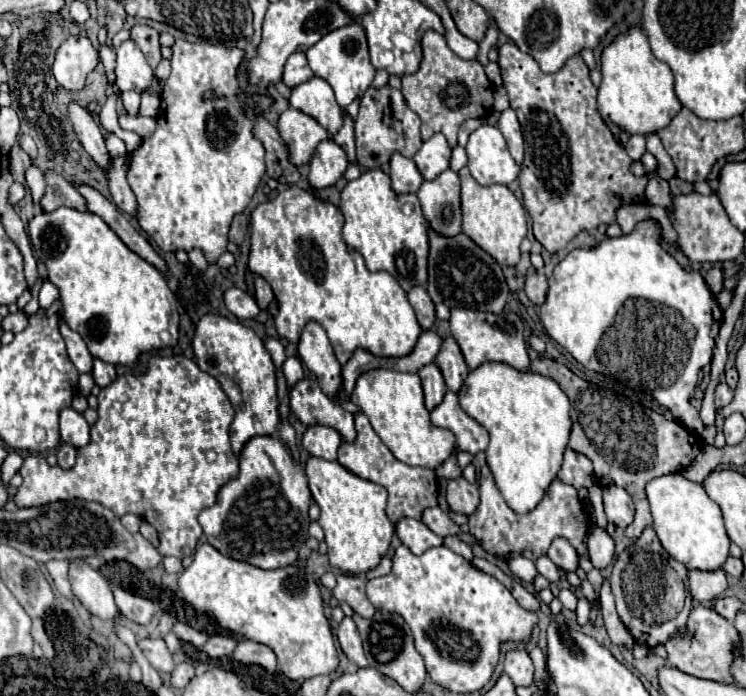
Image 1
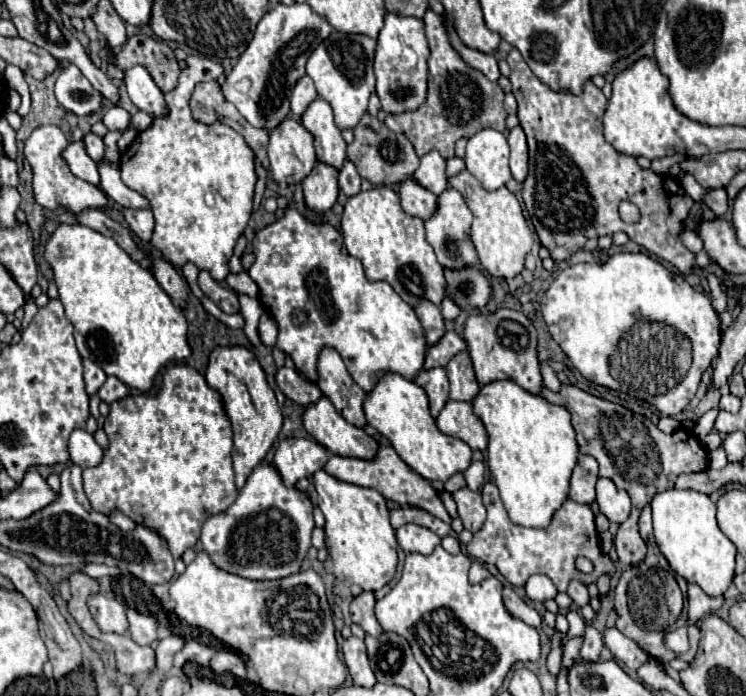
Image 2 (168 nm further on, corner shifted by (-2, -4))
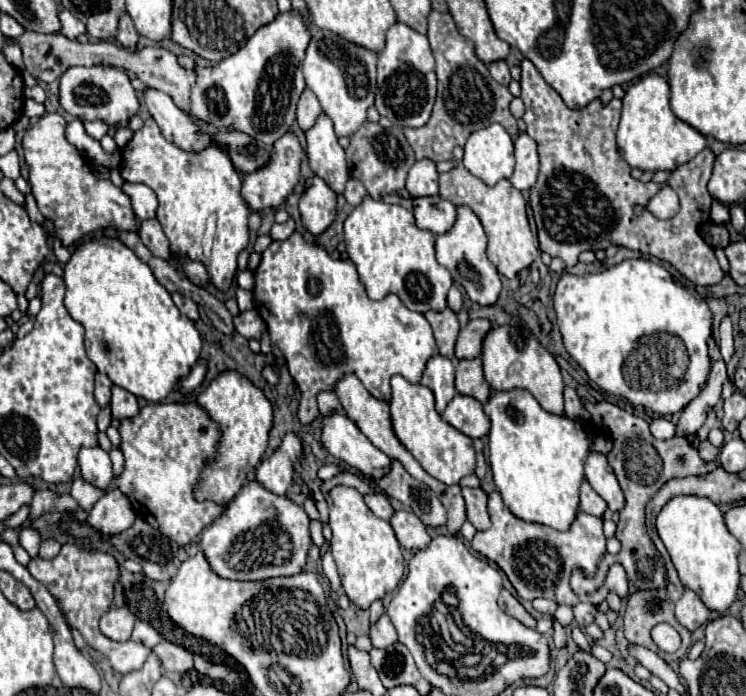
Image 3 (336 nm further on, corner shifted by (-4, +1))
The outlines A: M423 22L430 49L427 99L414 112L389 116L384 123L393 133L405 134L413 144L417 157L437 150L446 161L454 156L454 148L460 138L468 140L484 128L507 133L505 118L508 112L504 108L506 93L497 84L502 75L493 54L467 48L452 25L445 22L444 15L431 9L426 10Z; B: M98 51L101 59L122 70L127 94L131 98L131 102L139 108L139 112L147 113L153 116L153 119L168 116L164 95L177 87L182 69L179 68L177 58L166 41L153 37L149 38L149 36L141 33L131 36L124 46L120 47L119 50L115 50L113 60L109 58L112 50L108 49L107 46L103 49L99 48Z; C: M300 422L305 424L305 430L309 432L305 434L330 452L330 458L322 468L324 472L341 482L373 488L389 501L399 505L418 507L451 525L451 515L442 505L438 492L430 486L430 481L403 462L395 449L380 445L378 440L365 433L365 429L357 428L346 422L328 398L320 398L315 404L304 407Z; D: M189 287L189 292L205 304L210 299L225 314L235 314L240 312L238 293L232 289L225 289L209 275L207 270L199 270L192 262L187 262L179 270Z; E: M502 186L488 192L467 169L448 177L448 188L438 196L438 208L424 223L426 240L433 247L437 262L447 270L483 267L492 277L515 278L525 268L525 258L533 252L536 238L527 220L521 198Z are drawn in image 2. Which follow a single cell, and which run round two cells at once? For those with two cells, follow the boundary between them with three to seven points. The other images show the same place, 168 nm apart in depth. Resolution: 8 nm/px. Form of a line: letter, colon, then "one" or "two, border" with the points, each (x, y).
A: two, border (446, 22), (445, 26), (449, 41), (458, 54), (471, 66), (496, 83)
B: two, border (123, 72), (134, 65), (141, 65), (163, 95)
C: two, border (380, 445), (376, 455), (370, 460), (330, 455)
D: two, border (200, 271), (197, 274), (197, 286), (208, 298)
E: two, border (448, 187), (452, 187), (462, 197), (472, 213), (469, 235), (480, 266)

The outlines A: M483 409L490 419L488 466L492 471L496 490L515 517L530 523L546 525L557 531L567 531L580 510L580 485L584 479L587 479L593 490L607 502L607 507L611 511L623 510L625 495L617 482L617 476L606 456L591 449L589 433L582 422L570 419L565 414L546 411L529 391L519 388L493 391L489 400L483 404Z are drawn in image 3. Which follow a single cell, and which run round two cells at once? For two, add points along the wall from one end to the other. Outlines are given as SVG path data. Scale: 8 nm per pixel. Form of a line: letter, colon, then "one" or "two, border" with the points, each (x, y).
A: two, border (591, 449), (583, 464), (584, 478)

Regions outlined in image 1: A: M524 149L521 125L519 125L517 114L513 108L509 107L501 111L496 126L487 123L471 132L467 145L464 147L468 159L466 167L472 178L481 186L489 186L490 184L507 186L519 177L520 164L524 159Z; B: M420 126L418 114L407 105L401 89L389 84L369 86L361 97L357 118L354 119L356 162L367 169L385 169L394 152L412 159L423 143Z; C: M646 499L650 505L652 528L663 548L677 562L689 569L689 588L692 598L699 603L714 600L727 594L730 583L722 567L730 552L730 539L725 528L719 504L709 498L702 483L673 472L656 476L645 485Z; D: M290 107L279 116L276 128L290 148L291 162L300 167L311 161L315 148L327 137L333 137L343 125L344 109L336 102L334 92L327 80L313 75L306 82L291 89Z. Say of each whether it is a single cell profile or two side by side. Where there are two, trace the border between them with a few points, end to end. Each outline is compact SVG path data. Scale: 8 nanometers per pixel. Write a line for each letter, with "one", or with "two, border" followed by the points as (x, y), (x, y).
A: two, border (496, 125), (506, 142), (510, 155), (519, 164)
B: one
C: two, border (721, 568), (707, 570), (692, 568), (689, 571)
D: two, border (290, 107), (295, 107), (308, 113), (330, 136)

